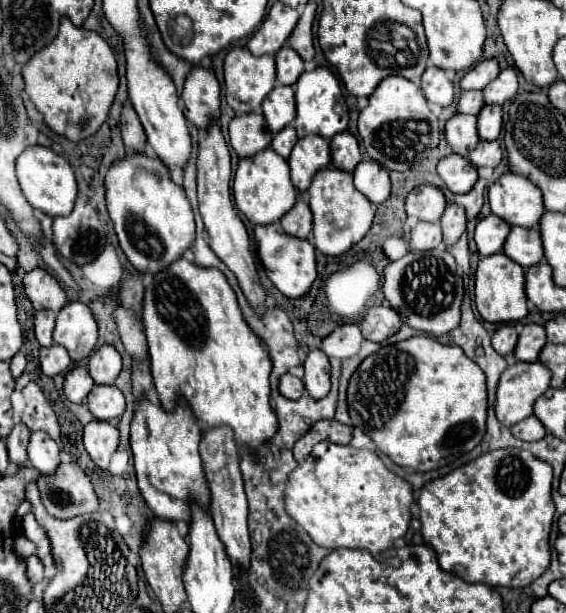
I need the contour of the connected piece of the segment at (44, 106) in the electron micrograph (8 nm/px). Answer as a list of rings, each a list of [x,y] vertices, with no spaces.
[[[68,17],[60,19],[60,31],[52,39],[52,43],[48,43],[38,53],[34,53],[34,57],[22,67],[22,77],[24,77],[24,89],[28,97],[32,99],[36,109],[44,115],[46,125],[70,141],[82,141],[98,131],[98,127],[108,117],[110,105],[118,89],[116,57],[112,47],[98,33],[88,31],[84,27],[76,27]]]

